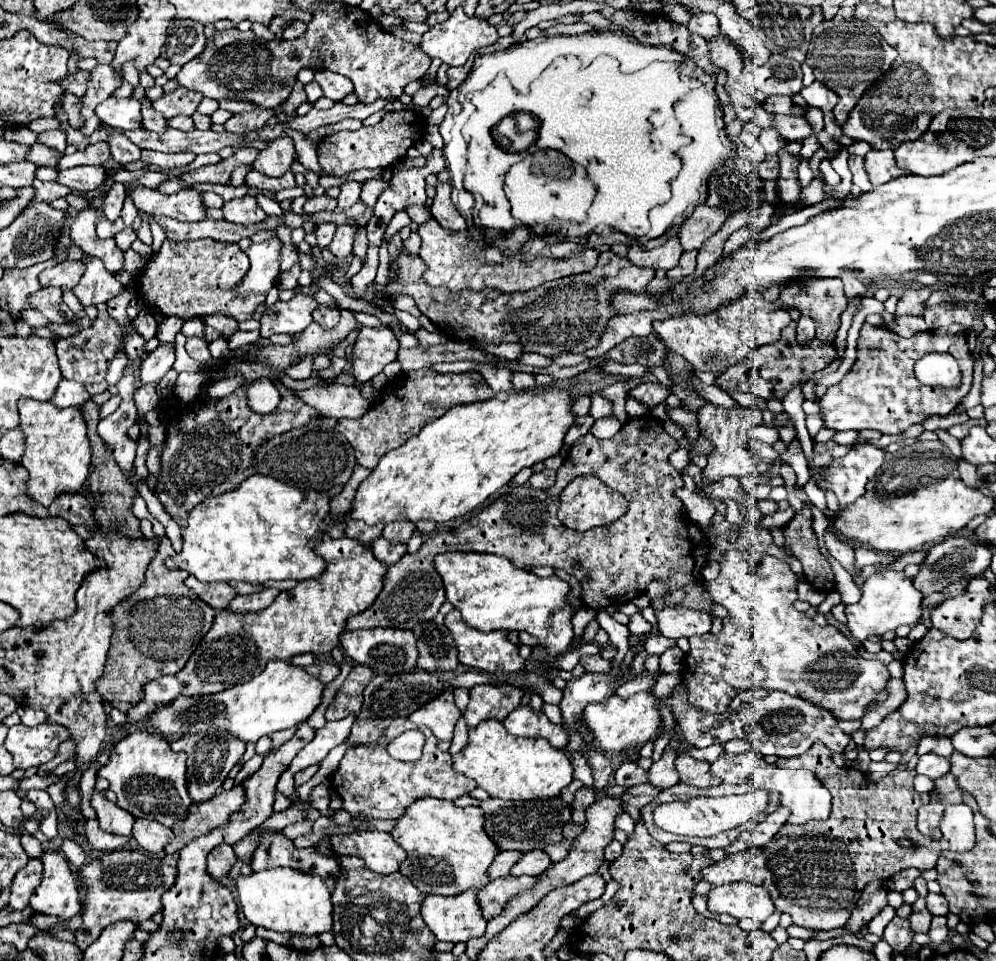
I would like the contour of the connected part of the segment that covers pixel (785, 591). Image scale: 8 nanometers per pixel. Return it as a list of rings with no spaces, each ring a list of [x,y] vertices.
[[[732,549],[724,553],[724,561],[720,565],[720,575],[708,583],[708,593],[718,605],[724,605],[730,611],[730,617],[724,619],[724,627],[718,635],[706,633],[702,637],[690,639],[690,653],[686,655],[682,671],[690,705],[706,713],[724,713],[736,693],[742,693],[750,687],[762,687],[780,689],[790,695],[804,697],[806,701],[814,701],[816,705],[826,705],[826,709],[834,709],[838,717],[852,721],[862,719],[870,705],[888,697],[886,683],[890,673],[880,661],[862,659],[856,651],[856,645],[836,627],[818,627],[808,615],[792,607],[792,603],[798,599],[798,579],[786,563],[770,555]]]

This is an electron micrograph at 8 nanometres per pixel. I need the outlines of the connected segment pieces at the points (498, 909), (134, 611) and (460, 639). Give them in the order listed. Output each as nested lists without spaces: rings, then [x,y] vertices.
[[[506,875],[506,877],[498,877],[490,881],[482,891],[478,891],[478,905],[482,909],[482,917],[490,921],[498,913],[502,913],[506,901],[514,897],[514,893],[528,887],[534,887],[534,877]]]
[[[162,537],[158,553],[146,569],[146,581],[136,593],[112,609],[112,647],[108,651],[104,675],[96,683],[96,691],[102,699],[110,701],[112,707],[124,713],[140,701],[142,685],[146,681],[174,675],[186,665],[188,657],[200,643],[198,637],[202,639],[210,631],[216,617],[216,609],[202,603],[202,599],[184,585],[188,573],[166,567],[166,559],[174,555],[176,551],[172,549],[170,539]]]
[[[458,609],[450,611],[444,619],[444,625],[450,629],[452,637],[454,637],[454,643],[456,643],[456,649],[458,649],[458,661],[466,667],[474,667],[474,669],[480,669],[480,671],[486,671],[486,673],[494,673],[494,675],[508,675],[508,673],[520,673],[526,669],[526,661],[518,655],[518,647],[512,645],[508,639],[506,639],[506,633],[504,631],[490,631],[490,633],[484,633],[484,631],[478,631],[474,627],[470,627]]]

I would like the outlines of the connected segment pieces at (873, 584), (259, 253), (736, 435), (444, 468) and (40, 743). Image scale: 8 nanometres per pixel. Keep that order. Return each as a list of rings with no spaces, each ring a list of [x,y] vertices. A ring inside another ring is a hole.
[[[902,571],[874,575],[862,585],[862,599],[856,605],[846,607],[850,637],[856,641],[866,641],[870,635],[894,631],[900,625],[916,625],[922,619],[922,601],[924,595],[914,589],[912,579],[908,579]]]
[[[278,237],[262,243],[252,243],[246,249],[246,255],[250,257],[250,271],[236,287],[240,297],[248,293],[268,293],[274,287],[274,281],[280,273],[280,249],[282,241]]]
[[[706,401],[702,405],[702,409],[698,411],[698,427],[702,429],[702,435],[708,437],[714,445],[714,453],[710,453],[708,457],[708,465],[702,471],[704,483],[714,483],[722,477],[742,477],[742,475],[750,475],[756,469],[756,461],[752,457],[752,453],[748,451],[748,433],[758,427],[762,423],[762,411],[760,407],[742,407],[736,405],[732,409],[726,407],[718,407],[712,405],[710,401]]]
[[[534,389],[508,393],[500,391],[488,401],[456,405],[448,409],[446,415],[430,421],[420,431],[420,435],[410,437],[410,441],[406,441],[402,447],[386,453],[380,459],[370,477],[360,483],[352,509],[340,517],[340,521],[360,519],[366,525],[378,525],[400,519],[414,523],[420,519],[432,519],[442,523],[474,511],[500,487],[504,487],[518,471],[558,455],[564,445],[564,435],[576,419],[572,413],[572,403],[574,393],[568,389]]]
[[[42,723],[36,727],[14,725],[6,737],[6,749],[12,753],[16,767],[28,769],[34,765],[48,763],[62,741],[68,739],[68,731],[60,725]]]

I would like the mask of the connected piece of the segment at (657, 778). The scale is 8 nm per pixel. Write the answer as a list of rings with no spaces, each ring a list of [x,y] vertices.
[[[674,737],[670,741],[670,745],[666,745],[664,749],[664,755],[660,761],[656,761],[652,767],[650,767],[650,783],[660,787],[660,789],[668,789],[672,785],[676,785],[680,779],[678,779],[678,771],[674,769],[674,757],[678,755],[678,747],[680,747],[680,741],[678,737]]]

